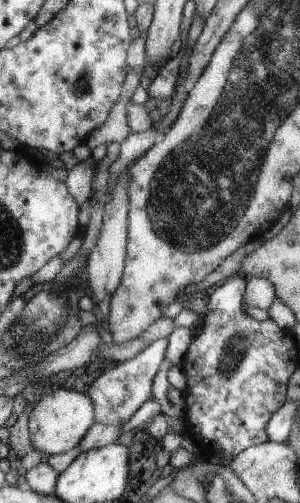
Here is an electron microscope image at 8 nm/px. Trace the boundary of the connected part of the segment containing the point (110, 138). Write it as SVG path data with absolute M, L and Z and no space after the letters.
M141 67L130 70L122 94L119 96L114 110L111 110L110 118L107 118L107 122L95 130L88 139L86 145L90 149L97 148L102 144L121 144L132 134L131 124L129 124L129 108L131 108L131 98L141 84L141 72L144 71L147 71L147 68Z

